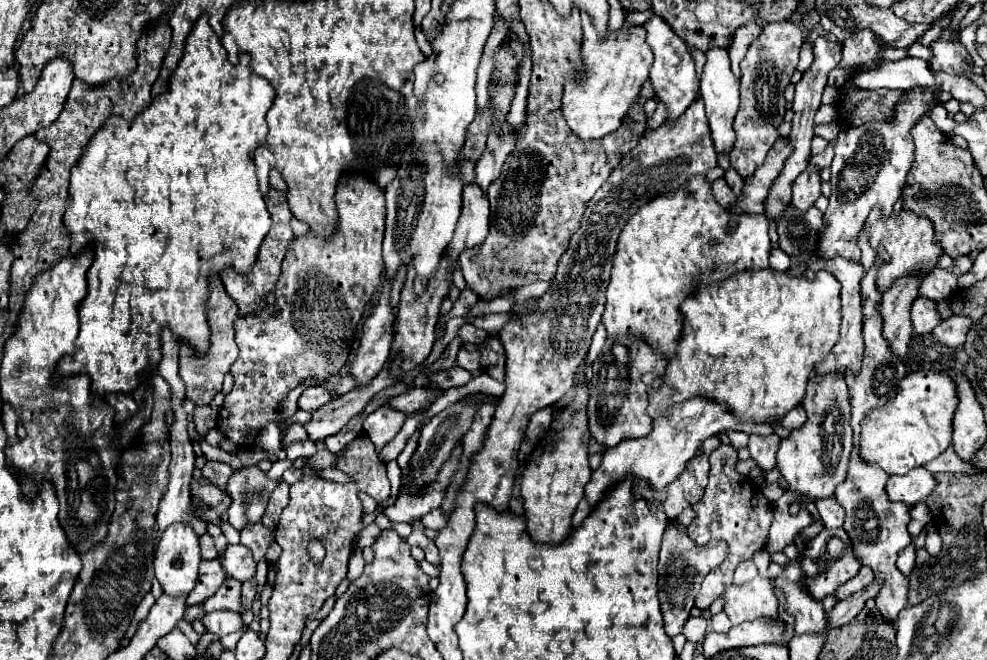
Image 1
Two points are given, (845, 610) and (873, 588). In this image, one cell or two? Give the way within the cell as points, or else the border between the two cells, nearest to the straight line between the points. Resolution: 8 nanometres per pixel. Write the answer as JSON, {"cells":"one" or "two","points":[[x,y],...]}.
{"cells":"one","points":[[857,601]]}

